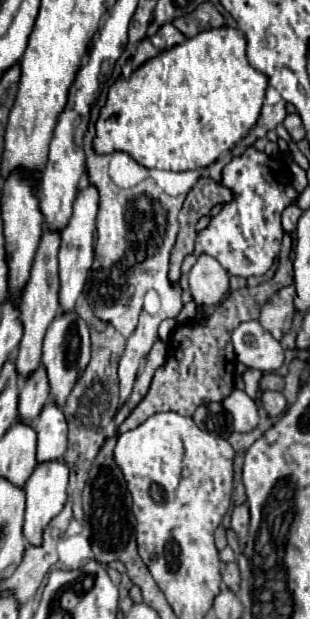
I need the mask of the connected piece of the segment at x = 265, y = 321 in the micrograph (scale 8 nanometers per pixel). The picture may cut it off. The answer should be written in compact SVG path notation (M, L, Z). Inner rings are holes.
M284 287L280 291L276 291L266 305L260 311L260 325L272 333L274 339L282 339L290 327L292 327L292 319L294 319L294 287Z

